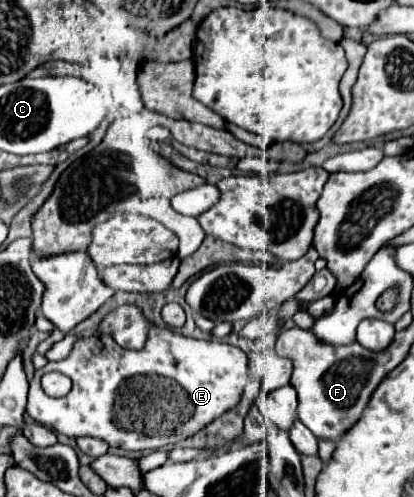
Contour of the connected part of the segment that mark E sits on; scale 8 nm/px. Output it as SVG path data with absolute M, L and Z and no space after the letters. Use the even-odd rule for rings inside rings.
M151 323L147 333L145 347L139 351L119 347L111 335L95 331L93 335L75 341L71 353L57 363L47 363L43 369L35 371L35 377L29 383L31 397L27 399L27 413L41 425L69 435L81 437L91 435L107 441L111 447L121 447L125 451L155 451L165 445L175 445L177 441L191 437L193 433L201 431L209 421L221 417L241 401L243 387L247 383L247 355L229 343L211 339L193 339L171 331L169 327L159 327ZM47 371L59 371L73 381L71 391L65 397L49 397L41 389L41 375ZM159 379L161 379L161 413L159 413ZM119 387L127 387L127 405L121 403L121 413L117 413L117 393Z

